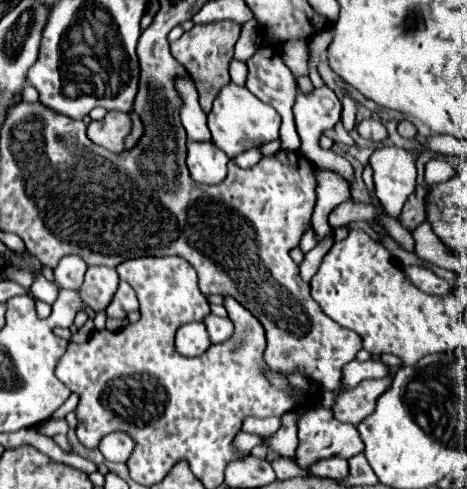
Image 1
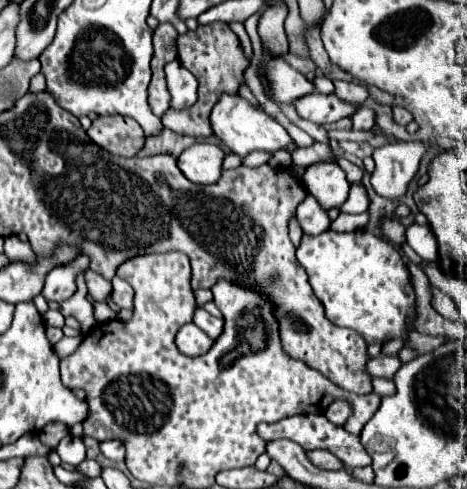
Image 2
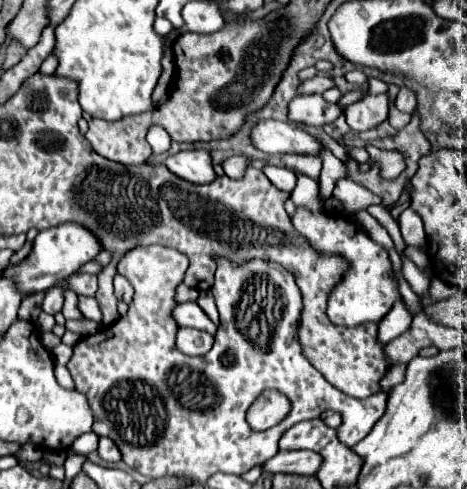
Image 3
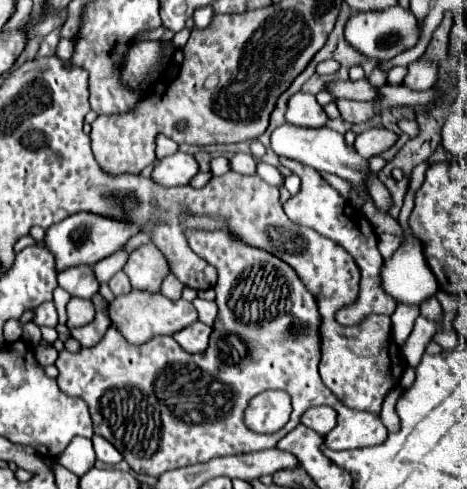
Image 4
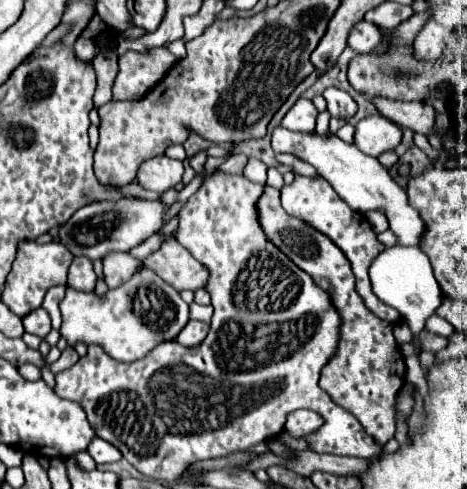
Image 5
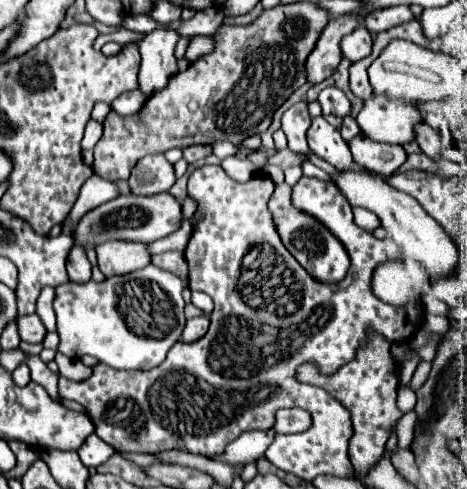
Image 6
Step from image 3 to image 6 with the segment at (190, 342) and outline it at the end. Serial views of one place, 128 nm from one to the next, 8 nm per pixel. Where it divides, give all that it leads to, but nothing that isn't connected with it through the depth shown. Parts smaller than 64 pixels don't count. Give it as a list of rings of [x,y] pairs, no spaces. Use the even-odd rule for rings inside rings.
[[[196,316],[196,318],[188,320],[188,324],[186,324],[186,328],[184,328],[184,334],[182,334],[182,340],[184,340],[184,342],[200,340],[200,338],[206,334],[208,324],[210,324],[208,316]]]

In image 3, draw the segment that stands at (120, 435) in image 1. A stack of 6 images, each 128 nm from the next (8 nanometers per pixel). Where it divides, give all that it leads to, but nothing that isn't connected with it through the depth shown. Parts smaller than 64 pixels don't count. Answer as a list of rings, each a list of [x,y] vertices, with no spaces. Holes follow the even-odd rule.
[[[100,438],[100,442],[98,442],[98,456],[104,462],[118,462],[122,458],[120,450],[116,448],[116,444],[110,438]]]

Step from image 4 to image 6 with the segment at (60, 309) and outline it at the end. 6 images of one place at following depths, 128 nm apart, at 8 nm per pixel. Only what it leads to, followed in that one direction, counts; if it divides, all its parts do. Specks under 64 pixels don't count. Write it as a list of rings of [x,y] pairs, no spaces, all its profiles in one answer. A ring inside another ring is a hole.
[[[44,288],[36,302],[36,314],[44,322],[48,332],[56,331],[56,315],[53,309],[54,288]]]

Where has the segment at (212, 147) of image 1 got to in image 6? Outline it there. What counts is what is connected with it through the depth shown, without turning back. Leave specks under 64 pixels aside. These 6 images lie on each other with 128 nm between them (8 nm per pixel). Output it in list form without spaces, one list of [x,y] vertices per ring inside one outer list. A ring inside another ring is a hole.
[[[156,154],[156,156],[142,158],[132,168],[128,186],[132,194],[150,196],[150,194],[168,192],[174,182],[176,182],[176,176],[174,176],[172,164],[164,158],[164,154]]]

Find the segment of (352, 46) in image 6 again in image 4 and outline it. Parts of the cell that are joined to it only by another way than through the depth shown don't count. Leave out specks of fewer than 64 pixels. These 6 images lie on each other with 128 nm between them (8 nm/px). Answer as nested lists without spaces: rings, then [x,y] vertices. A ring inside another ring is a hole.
[[[400,6],[386,8],[382,12],[356,12],[350,16],[344,36],[350,46],[354,46],[358,52],[362,52],[368,58],[376,60],[390,60],[396,54],[416,46],[420,38],[420,26],[416,24],[416,18],[410,10],[404,10]]]

